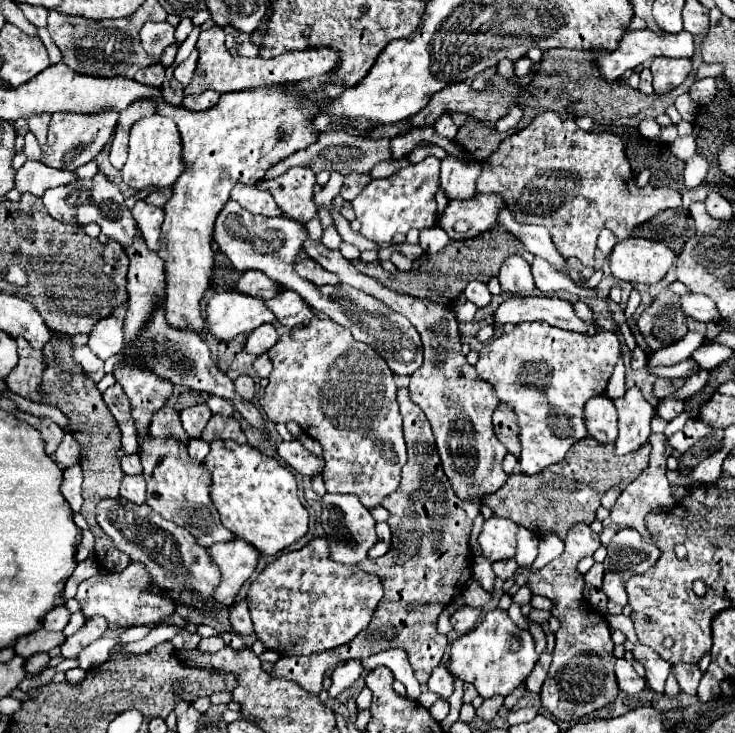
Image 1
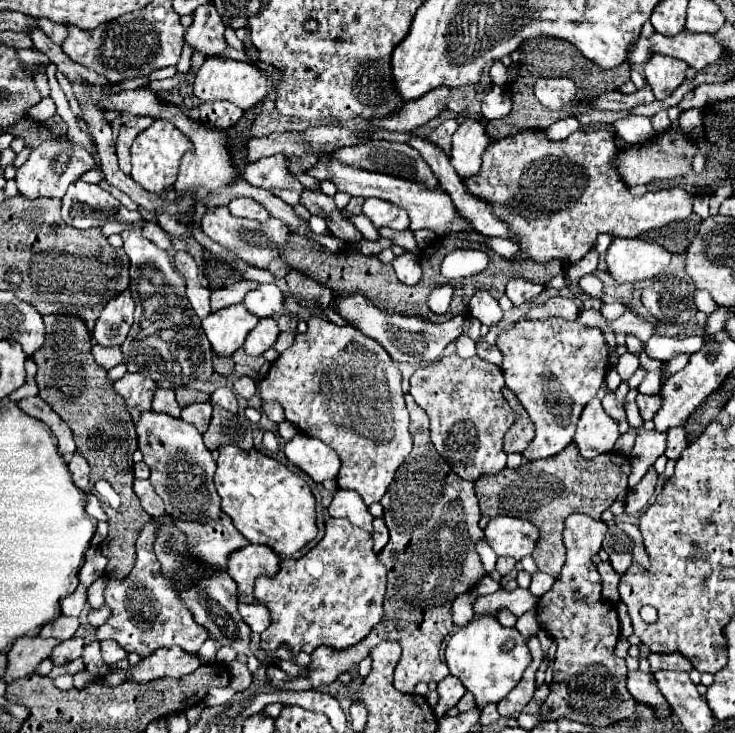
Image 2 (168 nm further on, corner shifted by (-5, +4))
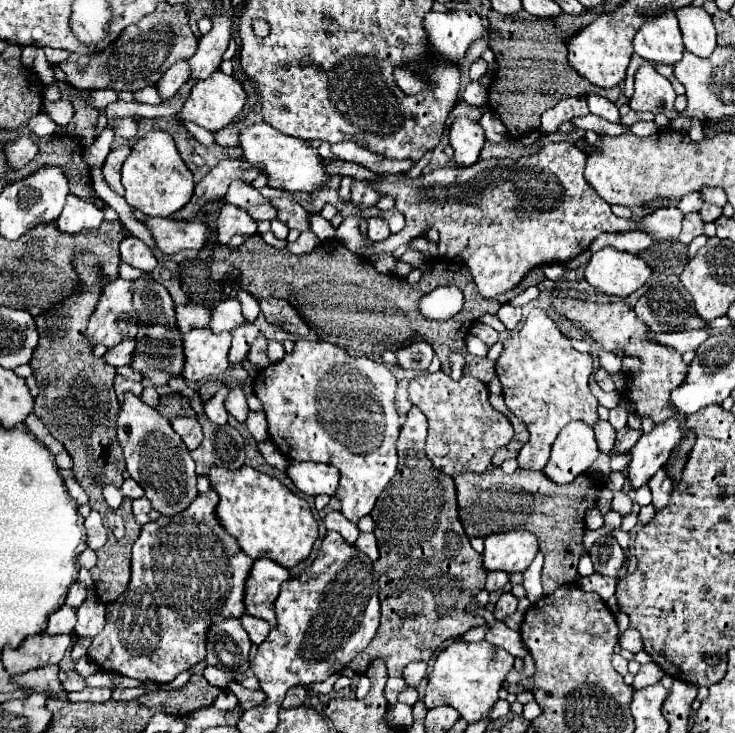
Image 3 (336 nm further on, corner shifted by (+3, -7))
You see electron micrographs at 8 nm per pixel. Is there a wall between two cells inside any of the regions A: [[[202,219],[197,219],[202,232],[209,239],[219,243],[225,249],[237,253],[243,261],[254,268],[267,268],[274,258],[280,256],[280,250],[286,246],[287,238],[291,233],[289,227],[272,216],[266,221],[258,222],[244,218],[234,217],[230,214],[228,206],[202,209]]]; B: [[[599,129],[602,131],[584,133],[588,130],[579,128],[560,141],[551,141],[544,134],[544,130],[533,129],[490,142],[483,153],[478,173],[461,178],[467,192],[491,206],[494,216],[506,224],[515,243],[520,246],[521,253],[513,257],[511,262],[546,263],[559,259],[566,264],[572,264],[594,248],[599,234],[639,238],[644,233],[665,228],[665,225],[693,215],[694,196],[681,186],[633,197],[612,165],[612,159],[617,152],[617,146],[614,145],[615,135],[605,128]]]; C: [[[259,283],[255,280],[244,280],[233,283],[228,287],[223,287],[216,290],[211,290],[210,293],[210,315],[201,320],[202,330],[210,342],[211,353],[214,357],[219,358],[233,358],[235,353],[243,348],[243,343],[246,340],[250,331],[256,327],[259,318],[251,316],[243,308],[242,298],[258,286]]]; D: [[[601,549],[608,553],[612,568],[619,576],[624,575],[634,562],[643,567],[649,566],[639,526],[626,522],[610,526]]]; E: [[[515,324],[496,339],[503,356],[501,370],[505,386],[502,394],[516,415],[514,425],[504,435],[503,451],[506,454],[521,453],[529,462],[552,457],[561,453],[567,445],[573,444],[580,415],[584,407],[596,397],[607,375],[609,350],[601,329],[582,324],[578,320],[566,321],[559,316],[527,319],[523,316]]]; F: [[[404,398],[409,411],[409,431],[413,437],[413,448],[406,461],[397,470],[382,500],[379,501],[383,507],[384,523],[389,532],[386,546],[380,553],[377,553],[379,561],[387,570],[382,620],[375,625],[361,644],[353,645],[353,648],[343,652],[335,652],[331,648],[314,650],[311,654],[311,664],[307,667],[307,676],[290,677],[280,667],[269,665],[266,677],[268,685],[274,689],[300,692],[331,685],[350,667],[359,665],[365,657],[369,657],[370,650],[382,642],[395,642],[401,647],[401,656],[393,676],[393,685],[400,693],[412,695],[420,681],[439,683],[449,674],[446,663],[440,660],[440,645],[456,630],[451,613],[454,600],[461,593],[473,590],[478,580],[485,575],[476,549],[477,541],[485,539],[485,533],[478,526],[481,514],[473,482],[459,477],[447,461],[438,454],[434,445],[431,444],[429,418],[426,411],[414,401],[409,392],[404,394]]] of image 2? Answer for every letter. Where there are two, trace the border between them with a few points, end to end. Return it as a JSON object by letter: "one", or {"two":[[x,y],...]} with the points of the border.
{"A":"one","B":"one","C":{"two":[[240,303],[237,302],[230,306],[225,306],[210,314]]},"D":"one","E":{"two":[[505,386],[521,404],[534,425],[533,436],[522,453]]},"F":"one"}

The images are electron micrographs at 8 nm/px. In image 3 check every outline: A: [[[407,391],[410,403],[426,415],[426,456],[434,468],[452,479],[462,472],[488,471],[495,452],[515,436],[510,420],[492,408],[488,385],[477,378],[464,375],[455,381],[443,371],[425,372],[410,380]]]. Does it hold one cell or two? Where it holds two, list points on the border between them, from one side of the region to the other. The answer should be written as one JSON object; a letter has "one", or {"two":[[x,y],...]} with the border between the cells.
{"A":"one"}

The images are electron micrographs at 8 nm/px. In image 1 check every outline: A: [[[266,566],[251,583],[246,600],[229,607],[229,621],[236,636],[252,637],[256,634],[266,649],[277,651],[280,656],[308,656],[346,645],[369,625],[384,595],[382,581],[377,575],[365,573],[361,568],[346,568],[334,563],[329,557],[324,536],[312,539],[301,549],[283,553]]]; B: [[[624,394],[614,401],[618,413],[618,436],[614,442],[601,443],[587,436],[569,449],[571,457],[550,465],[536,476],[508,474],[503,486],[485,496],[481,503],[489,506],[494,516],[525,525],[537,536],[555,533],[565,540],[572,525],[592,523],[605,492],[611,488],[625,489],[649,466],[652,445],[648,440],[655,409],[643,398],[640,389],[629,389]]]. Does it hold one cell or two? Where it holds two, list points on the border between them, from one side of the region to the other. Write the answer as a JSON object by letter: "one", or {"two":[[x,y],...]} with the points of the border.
{"A":{"two":[[246,599],[250,616],[254,633]]},"B":{"two":[[614,442],[614,451],[619,455],[630,452],[645,441],[647,442]]}}

